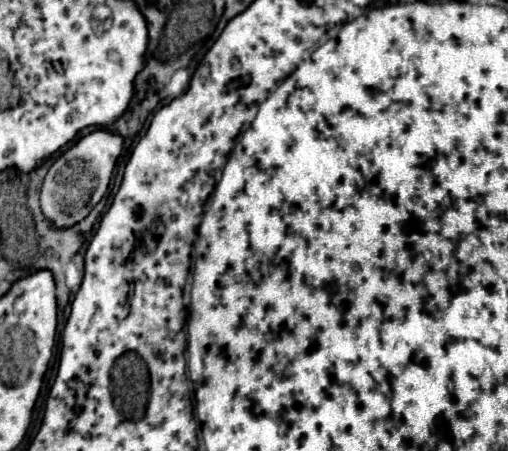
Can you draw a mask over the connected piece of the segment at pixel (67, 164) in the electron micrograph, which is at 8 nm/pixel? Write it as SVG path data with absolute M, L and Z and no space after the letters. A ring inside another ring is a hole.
M94 130L82 136L64 154L60 154L60 158L50 166L40 194L42 212L54 226L68 228L90 214L90 210L100 202L100 198L108 190L122 146L124 146L124 138L120 134L108 130Z

